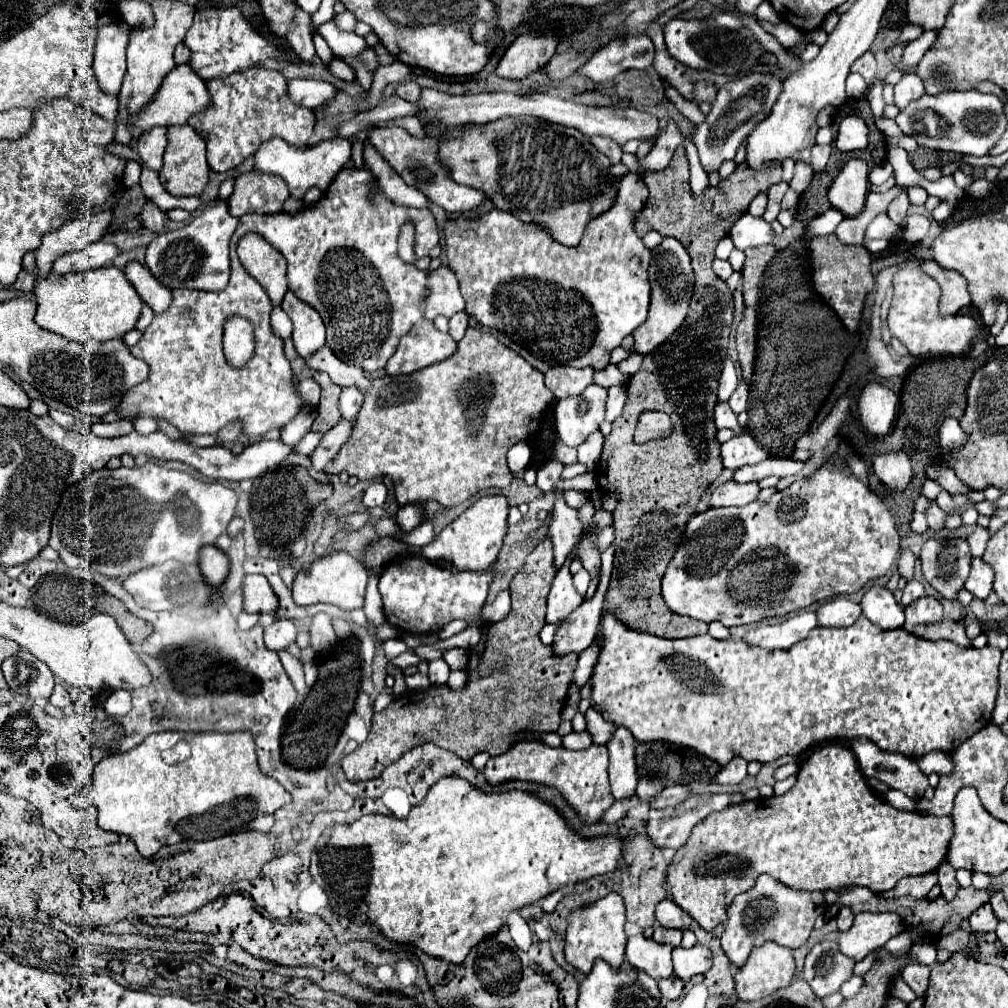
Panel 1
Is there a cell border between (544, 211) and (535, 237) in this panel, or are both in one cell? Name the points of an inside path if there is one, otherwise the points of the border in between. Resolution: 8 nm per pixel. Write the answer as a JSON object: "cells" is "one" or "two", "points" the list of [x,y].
{"cells":"two","points":[[503,210],[510,212],[515,218],[518,218],[525,224],[542,226],[542,229],[545,229],[553,240],[565,246],[574,247]]}

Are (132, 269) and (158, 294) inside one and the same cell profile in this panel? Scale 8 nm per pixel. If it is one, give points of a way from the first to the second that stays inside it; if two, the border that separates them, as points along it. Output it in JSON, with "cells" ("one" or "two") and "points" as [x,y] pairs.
{"cells":"one","points":[[145,283]]}

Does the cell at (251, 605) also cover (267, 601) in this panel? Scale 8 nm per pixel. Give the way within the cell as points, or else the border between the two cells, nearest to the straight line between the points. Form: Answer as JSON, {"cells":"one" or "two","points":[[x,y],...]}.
{"cells":"one","points":[[259,598]]}

